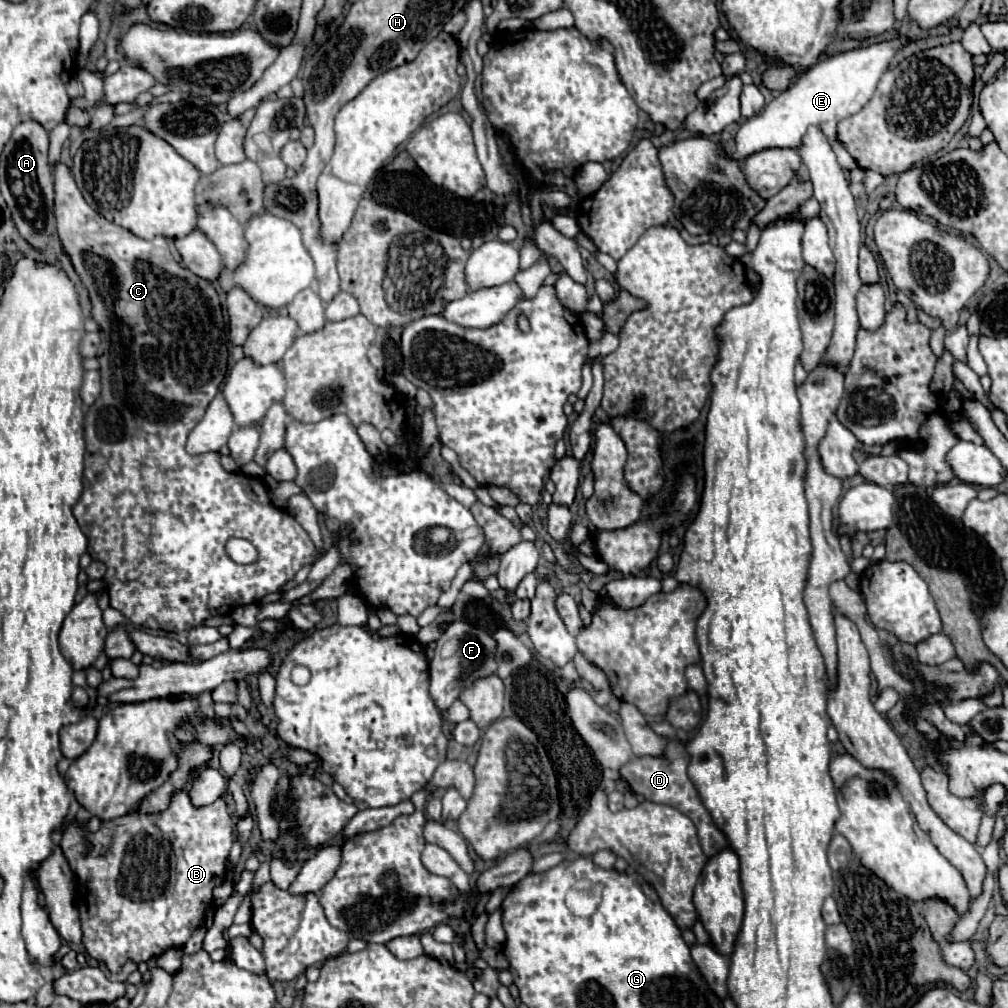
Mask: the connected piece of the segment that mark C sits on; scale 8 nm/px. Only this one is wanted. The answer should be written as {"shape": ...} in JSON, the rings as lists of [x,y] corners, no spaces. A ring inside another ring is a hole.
{"shape":[[[56,163],[52,167],[54,175],[54,213],[56,213],[56,231],[60,235],[62,251],[68,255],[74,271],[80,275],[82,285],[86,287],[92,303],[92,319],[100,325],[100,349],[98,349],[98,361],[100,361],[100,373],[102,373],[102,393],[94,401],[94,405],[86,413],[86,423],[84,423],[84,439],[86,439],[86,457],[84,457],[84,491],[74,505],[72,513],[82,527],[84,535],[88,537],[88,553],[92,559],[98,559],[106,565],[106,589],[110,595],[110,605],[120,611],[132,625],[136,627],[146,627],[146,629],[164,629],[164,631],[188,631],[190,627],[202,625],[206,619],[214,615],[228,615],[232,613],[234,607],[238,605],[248,605],[248,603],[258,603],[264,595],[280,591],[284,583],[292,581],[298,569],[306,563],[312,563],[318,553],[314,543],[310,541],[308,533],[302,529],[302,525],[288,513],[280,511],[278,507],[272,505],[272,501],[266,495],[264,483],[250,479],[244,473],[228,473],[220,465],[220,454],[217,452],[208,452],[202,455],[188,455],[184,445],[188,433],[198,425],[198,421],[204,417],[210,401],[214,399],[208,391],[206,385],[214,379],[214,367],[222,367],[222,379],[226,373],[226,361],[228,361],[228,337],[224,329],[224,317],[222,317],[222,307],[216,289],[210,285],[210,281],[194,275],[192,271],[180,267],[166,243],[164,237],[154,237],[150,241],[140,239],[132,235],[130,231],[106,221],[100,213],[96,213],[82,197],[80,189],[74,183],[74,177],[70,169],[64,163]],[[230,537],[240,537],[248,539],[256,549],[258,549],[258,559],[250,565],[236,565],[224,551],[224,545]]]}

